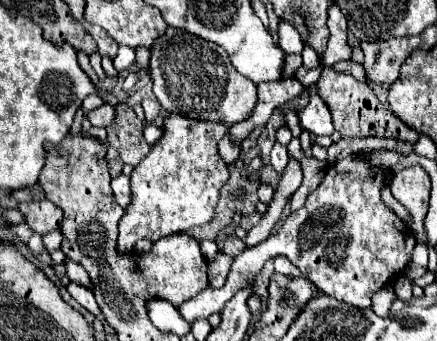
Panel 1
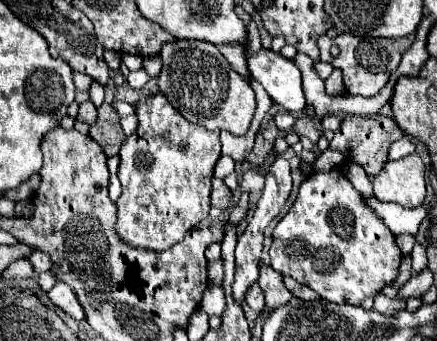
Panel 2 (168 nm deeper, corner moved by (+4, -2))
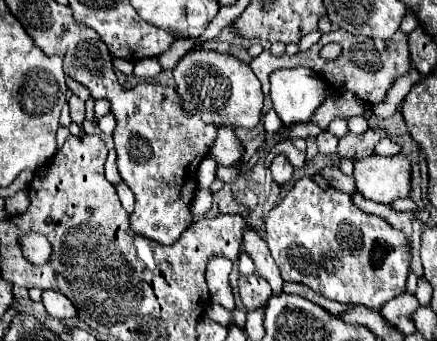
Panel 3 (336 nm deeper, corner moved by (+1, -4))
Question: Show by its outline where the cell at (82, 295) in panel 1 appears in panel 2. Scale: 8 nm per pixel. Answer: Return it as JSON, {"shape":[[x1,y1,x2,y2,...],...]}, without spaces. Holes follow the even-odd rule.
{"shape":[[56,282,54,288,48,292,48,298,54,306,64,310,74,320,84,320,84,310,82,310,76,294,72,292,72,288,66,282]]}

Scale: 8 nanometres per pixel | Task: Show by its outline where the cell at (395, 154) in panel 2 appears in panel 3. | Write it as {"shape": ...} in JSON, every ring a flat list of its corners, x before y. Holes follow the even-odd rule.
{"shape":[[383,138,375,148,375,154,383,154,383,156,395,156,399,152,401,152,401,144,393,142,391,138]]}

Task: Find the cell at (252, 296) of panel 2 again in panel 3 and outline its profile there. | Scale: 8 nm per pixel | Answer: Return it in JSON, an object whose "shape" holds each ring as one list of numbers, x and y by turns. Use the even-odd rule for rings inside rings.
{"shape":[[257,274,241,276,239,294,241,294,241,302,245,304,247,310,257,310,257,308,263,308,267,304,267,300,271,298,271,286,267,284,267,280,263,280]]}

